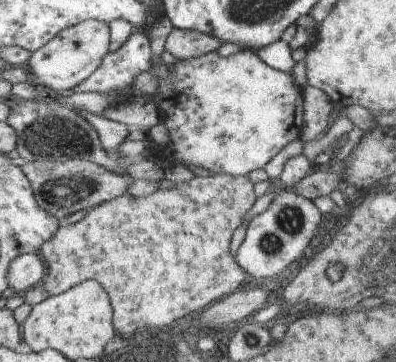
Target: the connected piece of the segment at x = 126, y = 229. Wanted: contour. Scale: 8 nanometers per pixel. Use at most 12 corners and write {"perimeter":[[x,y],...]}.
{"perimeter":[[243,175],[121,195],[37,254],[47,296],[103,286],[130,337],[247,280]]}

